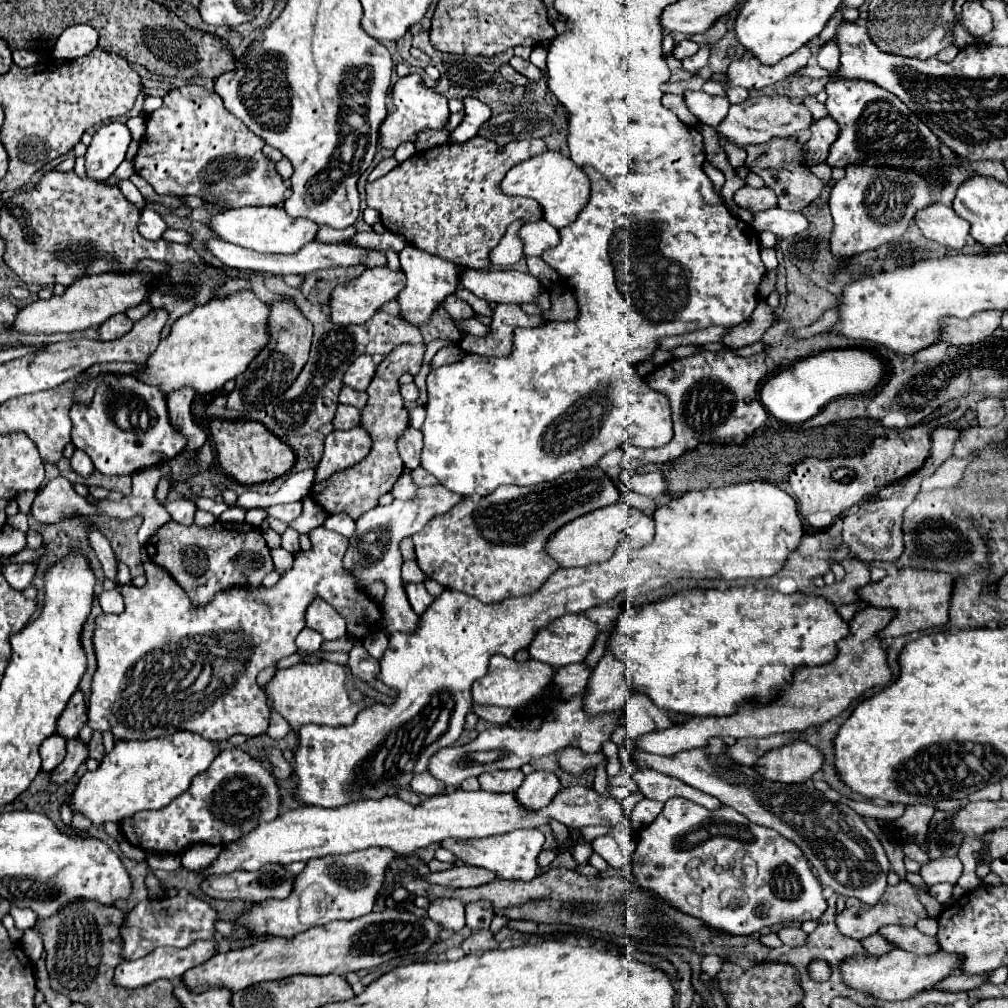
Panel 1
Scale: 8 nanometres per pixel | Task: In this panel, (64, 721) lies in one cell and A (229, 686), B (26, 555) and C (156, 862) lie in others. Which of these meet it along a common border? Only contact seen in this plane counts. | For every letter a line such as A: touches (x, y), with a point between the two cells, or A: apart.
A: touches (86, 711)
B: apart
C: apart

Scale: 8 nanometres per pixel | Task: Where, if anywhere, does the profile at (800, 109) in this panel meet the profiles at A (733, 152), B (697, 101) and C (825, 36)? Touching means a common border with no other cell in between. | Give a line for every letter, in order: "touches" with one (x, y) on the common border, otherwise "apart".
A: touches (732, 141)
B: touches (725, 116)
C: apart

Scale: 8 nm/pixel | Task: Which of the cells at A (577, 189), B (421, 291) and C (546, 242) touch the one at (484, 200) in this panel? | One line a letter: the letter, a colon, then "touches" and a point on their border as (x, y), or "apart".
A: touches (518, 196)
B: touches (434, 255)
C: touches (532, 221)

